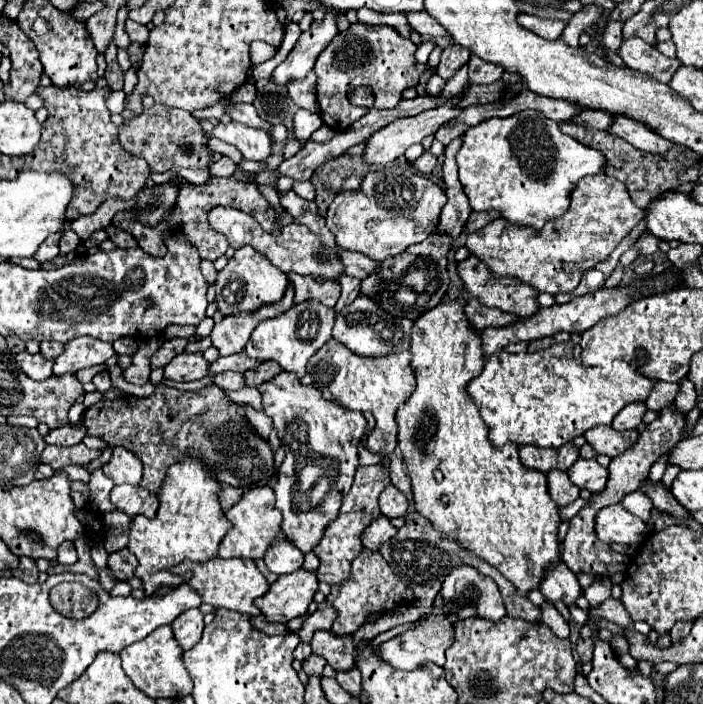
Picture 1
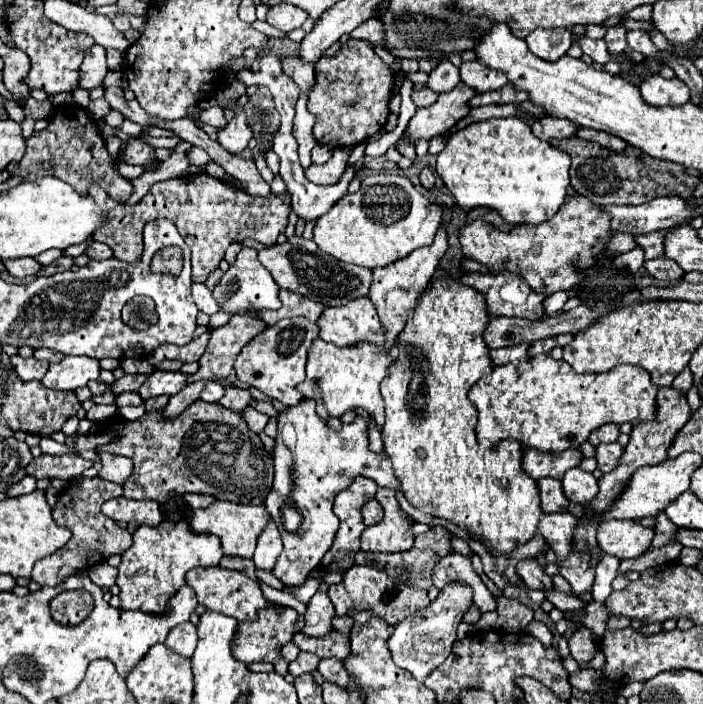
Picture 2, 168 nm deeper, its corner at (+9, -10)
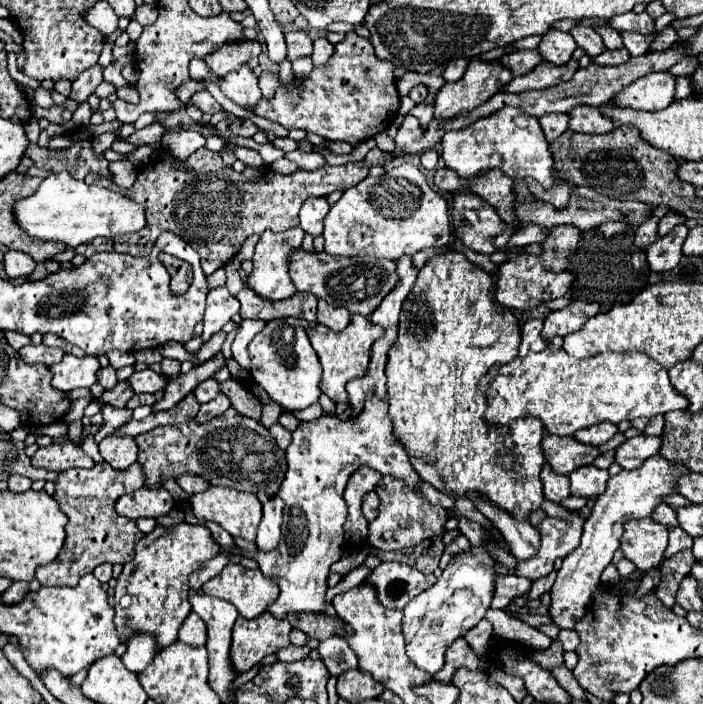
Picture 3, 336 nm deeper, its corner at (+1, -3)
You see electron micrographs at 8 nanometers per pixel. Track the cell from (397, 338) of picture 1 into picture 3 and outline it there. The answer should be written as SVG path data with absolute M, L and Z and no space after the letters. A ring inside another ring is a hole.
M326 301L318 303L318 323L334 333L340 333L350 325L350 311L346 307L332 307Z

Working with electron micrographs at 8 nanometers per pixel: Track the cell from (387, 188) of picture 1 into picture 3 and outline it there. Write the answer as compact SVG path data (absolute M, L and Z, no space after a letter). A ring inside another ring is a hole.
M400 163L394 169L388 169L380 177L366 177L362 183L344 191L344 195L332 205L324 219L324 251L330 255L354 257L354 255L370 255L378 259L400 259L402 255L414 255L426 247L444 247L450 239L450 219L448 219L448 203L436 193L428 183L420 167L412 163Z

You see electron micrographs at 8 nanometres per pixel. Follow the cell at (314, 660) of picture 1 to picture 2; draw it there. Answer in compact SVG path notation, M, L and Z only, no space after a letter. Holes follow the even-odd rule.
M300 652L300 654L298 654L298 658L296 658L294 662L290 662L288 672L290 672L292 676L300 676L300 674L306 674L306 672L316 670L318 662L320 662L320 658L318 658L318 656L308 654L308 652Z

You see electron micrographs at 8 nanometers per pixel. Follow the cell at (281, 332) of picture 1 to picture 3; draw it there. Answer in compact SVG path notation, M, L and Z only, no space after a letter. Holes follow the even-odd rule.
M284 317L268 321L266 327L252 339L248 353L252 361L252 379L262 385L262 389L288 411L304 409L318 401L320 397L320 361L310 345L308 329L318 327L318 323L306 323L298 317Z

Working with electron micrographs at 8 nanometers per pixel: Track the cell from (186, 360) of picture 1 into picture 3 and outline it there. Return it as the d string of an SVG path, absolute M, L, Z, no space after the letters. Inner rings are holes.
M144 369L144 371L132 373L132 377L128 381L130 381L134 393L156 393L168 385L170 377L164 373L156 373L152 369Z

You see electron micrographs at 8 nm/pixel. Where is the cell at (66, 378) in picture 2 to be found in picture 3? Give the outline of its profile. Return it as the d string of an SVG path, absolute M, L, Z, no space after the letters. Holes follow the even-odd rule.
M66 353L64 359L50 367L54 379L52 387L58 387L60 391L72 391L78 387L90 387L96 383L96 373L100 369L100 363L96 357L76 357L72 353Z

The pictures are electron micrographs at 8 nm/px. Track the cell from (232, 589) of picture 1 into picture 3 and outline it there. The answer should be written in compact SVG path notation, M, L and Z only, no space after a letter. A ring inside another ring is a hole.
M228 563L202 589L206 595L230 601L246 619L258 617L278 599L278 587L262 571L246 569L240 563Z

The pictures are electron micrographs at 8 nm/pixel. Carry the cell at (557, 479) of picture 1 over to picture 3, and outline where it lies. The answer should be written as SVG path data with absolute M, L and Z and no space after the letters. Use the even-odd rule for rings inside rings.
M548 463L542 467L542 483L544 483L544 495L548 501L562 503L566 497L570 497L570 481L566 475L558 475L552 471Z

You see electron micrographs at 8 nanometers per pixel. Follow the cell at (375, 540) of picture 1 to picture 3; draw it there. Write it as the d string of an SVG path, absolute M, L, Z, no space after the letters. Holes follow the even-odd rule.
M382 477L382 481L376 485L376 493L380 497L380 511L378 511L378 517L368 525L370 529L368 543L376 549L392 551L392 549L414 547L428 537L440 535L444 529L444 523L448 521L446 509L430 505L422 495L416 495L408 485L404 485L394 477Z

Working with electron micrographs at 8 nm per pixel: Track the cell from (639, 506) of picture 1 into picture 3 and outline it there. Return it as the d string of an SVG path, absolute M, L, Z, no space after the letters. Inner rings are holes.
M660 505L660 507L656 507L654 513L652 513L652 519L658 521L658 523L662 523L662 525L666 525L666 527L678 525L676 513L674 513L674 509L672 509L670 505Z

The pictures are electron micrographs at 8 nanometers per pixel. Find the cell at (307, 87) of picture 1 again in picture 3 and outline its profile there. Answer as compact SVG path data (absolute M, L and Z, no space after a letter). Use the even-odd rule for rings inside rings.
M292 31L286 33L286 45L288 45L288 59L304 59L312 55L312 39L304 31Z

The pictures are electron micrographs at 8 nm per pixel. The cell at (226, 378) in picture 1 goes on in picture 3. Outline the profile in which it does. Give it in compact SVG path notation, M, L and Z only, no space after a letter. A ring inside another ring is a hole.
M206 379L206 381L202 381L202 383L194 389L194 395L196 395L196 399L198 399L200 403L212 401L218 393L220 393L220 383L218 383L216 379Z

